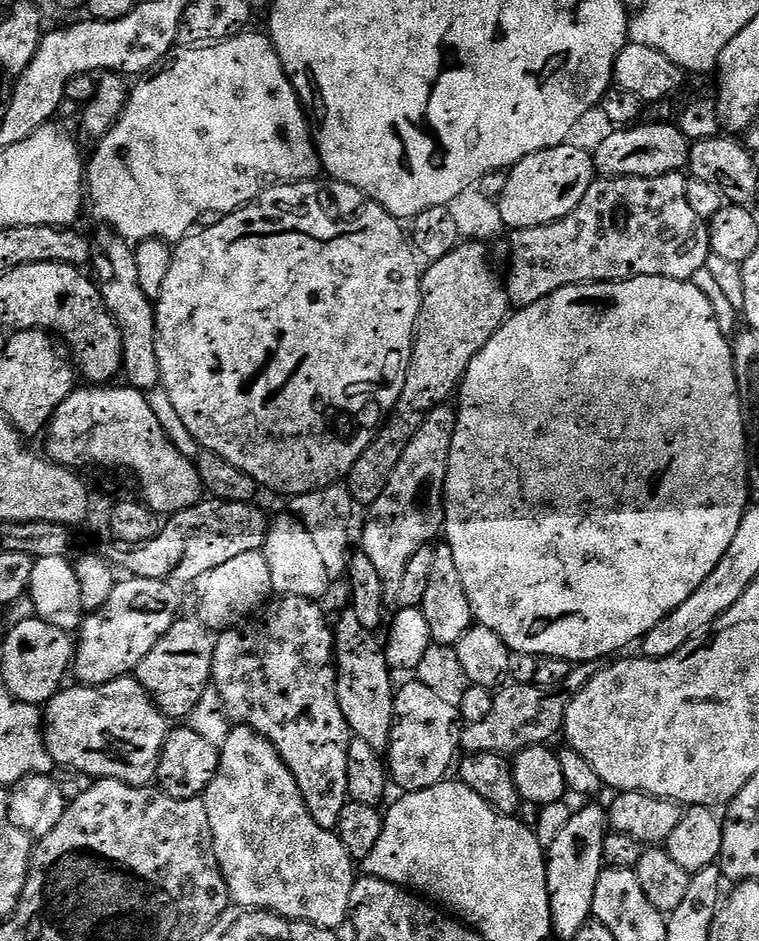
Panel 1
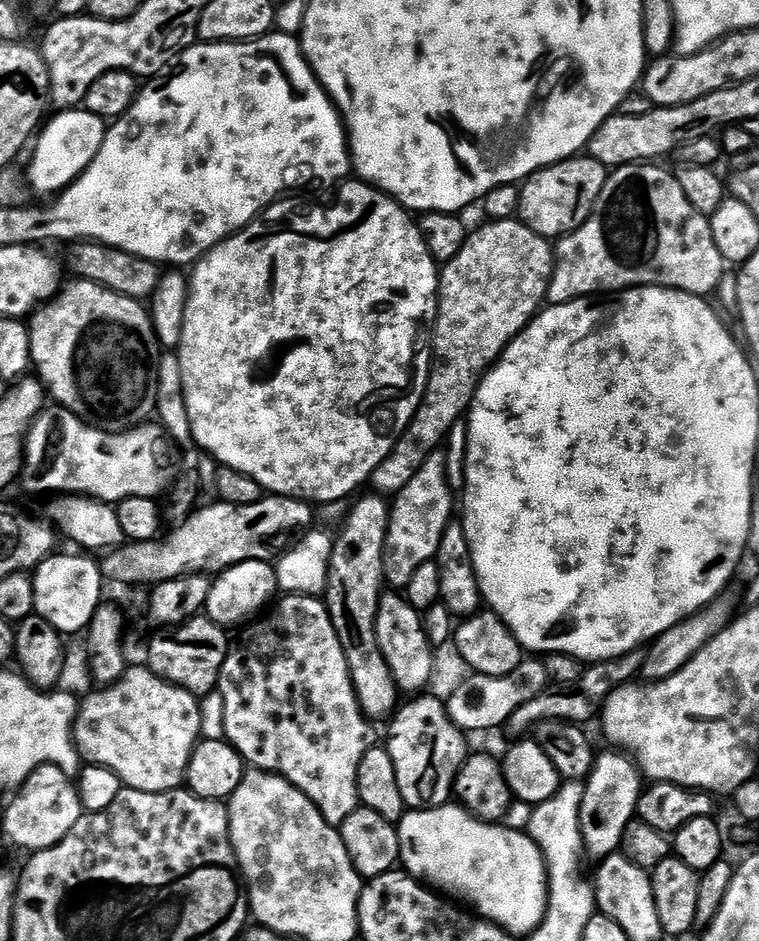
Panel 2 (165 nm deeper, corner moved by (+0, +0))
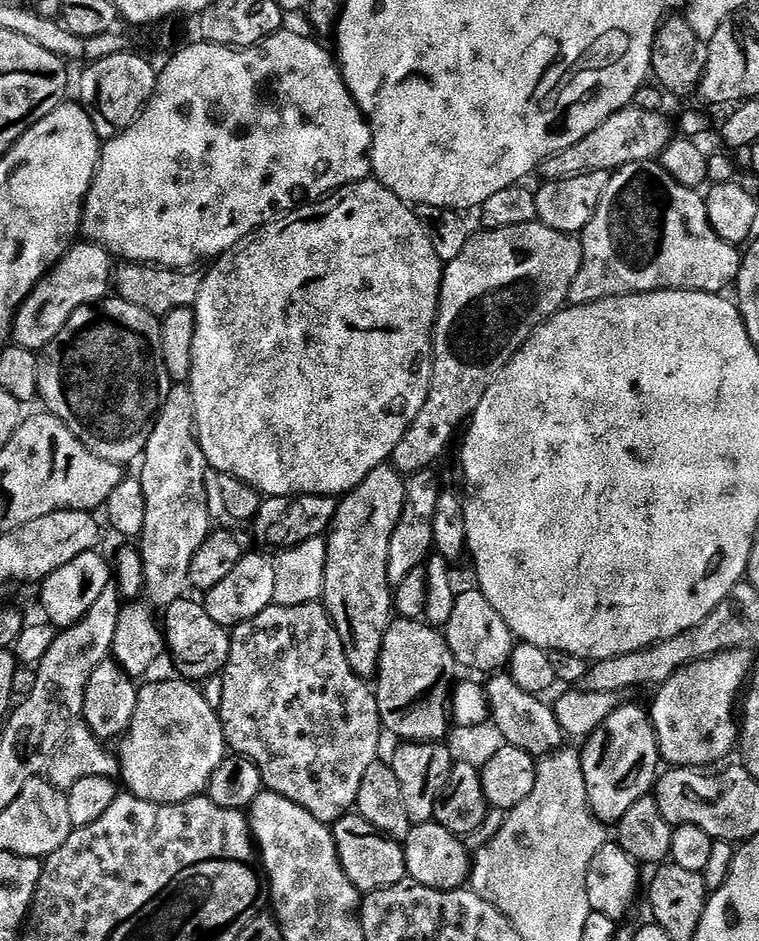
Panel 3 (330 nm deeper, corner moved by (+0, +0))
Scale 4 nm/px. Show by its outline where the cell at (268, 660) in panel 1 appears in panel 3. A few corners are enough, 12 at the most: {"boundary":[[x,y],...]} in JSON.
{"boundary":[[323,603],[231,629],[225,745],[329,826],[377,763]]}

